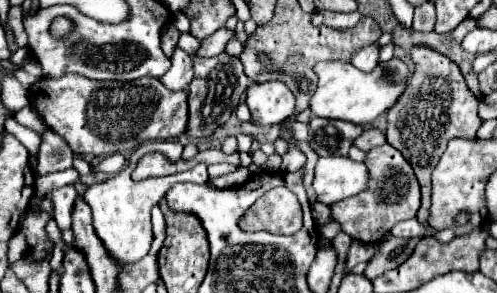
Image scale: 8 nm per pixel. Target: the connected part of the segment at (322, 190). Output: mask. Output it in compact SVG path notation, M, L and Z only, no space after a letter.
M348 156L318 158L314 190L316 198L324 204L334 204L342 198L354 196L366 188L368 168L362 162L354 162Z

